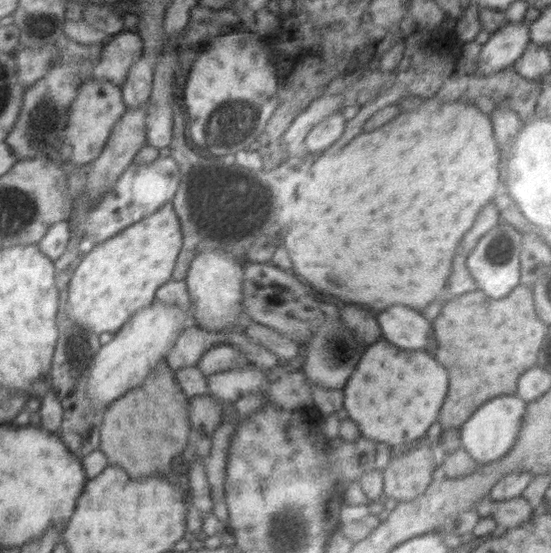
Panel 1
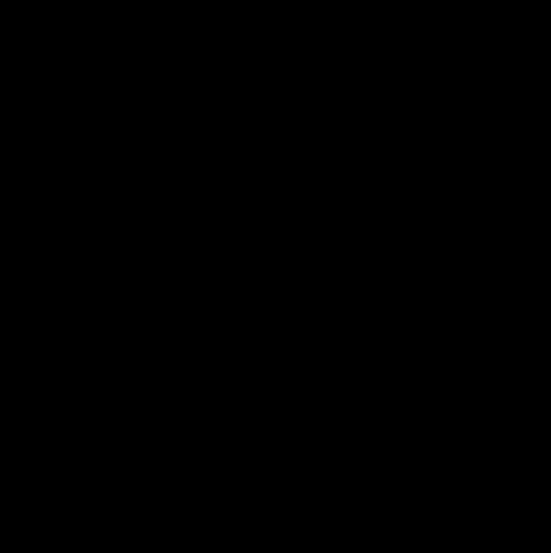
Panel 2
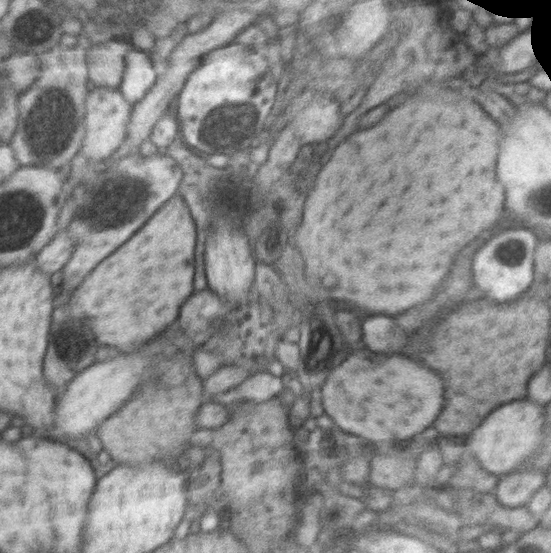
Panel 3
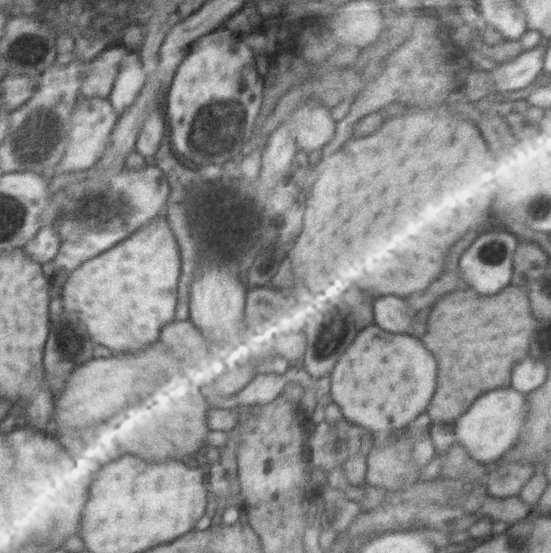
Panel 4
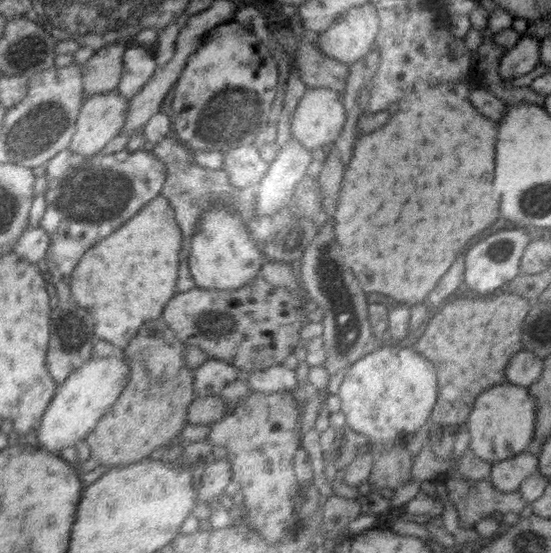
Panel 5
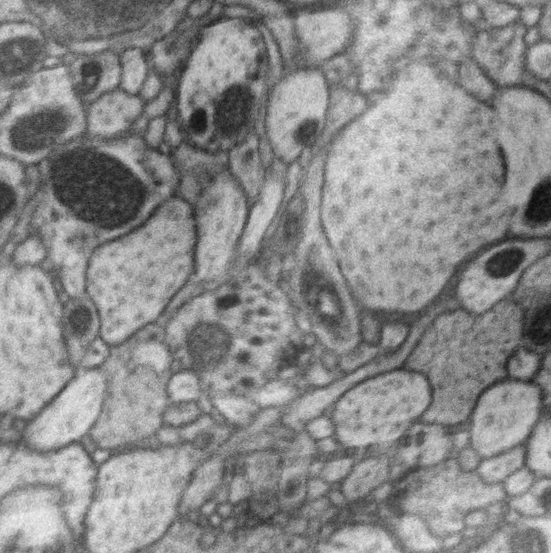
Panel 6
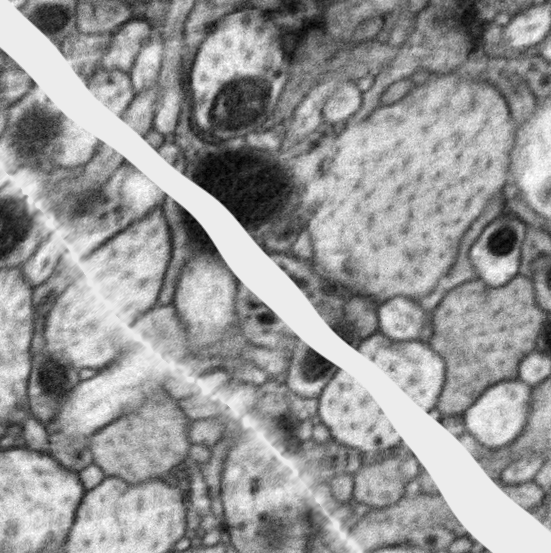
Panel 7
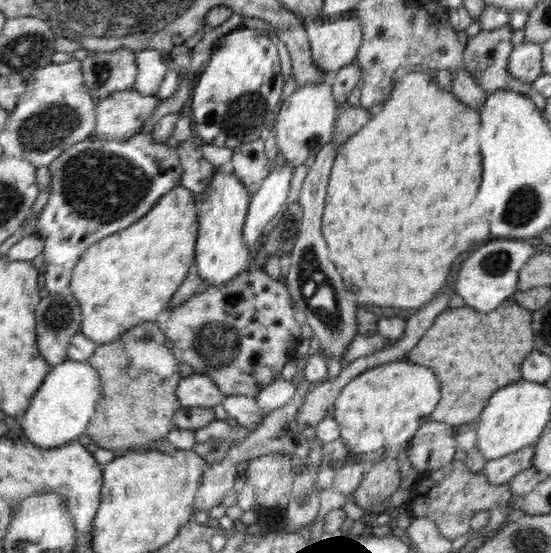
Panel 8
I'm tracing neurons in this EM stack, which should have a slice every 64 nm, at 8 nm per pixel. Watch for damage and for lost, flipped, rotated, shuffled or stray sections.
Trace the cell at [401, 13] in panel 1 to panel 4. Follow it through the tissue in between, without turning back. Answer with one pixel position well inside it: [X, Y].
[357, 23]

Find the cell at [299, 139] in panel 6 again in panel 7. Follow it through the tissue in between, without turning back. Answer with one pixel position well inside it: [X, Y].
[346, 102]

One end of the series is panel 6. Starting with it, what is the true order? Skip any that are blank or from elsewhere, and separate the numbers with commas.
6, 8, 5, 3, 4, 7, 1

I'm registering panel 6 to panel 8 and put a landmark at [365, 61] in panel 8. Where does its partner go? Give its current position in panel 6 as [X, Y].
[363, 49]

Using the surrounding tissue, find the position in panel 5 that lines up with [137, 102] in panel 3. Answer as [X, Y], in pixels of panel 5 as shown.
[131, 99]

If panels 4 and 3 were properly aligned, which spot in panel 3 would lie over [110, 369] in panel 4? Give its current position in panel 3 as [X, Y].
[118, 366]

